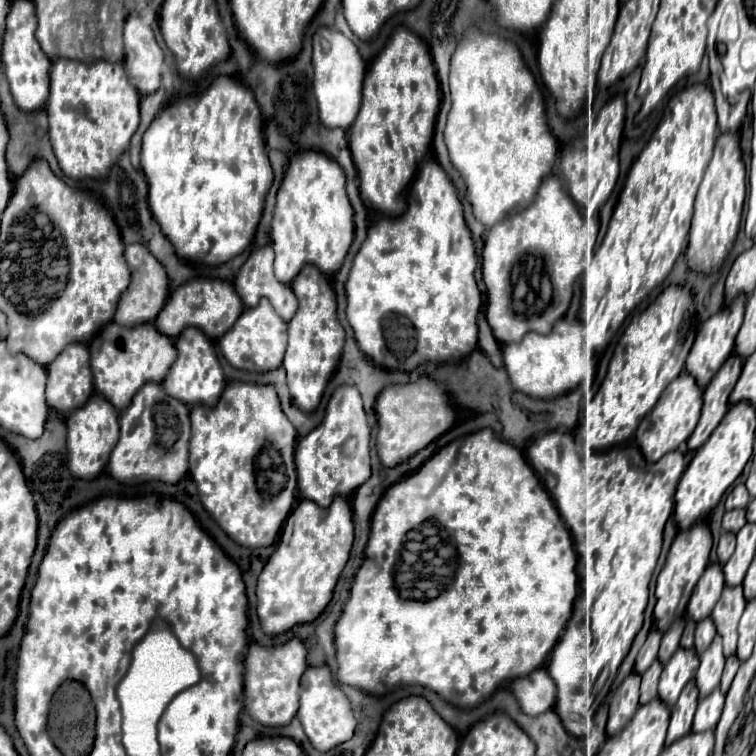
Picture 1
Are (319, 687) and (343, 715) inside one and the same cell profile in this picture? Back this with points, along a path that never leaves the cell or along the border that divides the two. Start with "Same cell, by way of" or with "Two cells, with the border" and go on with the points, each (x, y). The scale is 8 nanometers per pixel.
Same cell, by way of (329, 702)

